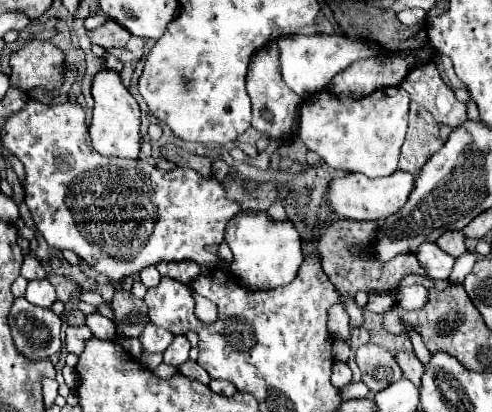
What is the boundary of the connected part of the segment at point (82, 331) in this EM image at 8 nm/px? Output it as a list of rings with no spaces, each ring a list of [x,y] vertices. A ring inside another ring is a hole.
[[[79,325],[79,327],[67,327],[65,331],[65,347],[69,353],[81,355],[85,343],[93,337],[93,333],[89,333],[87,325]]]

